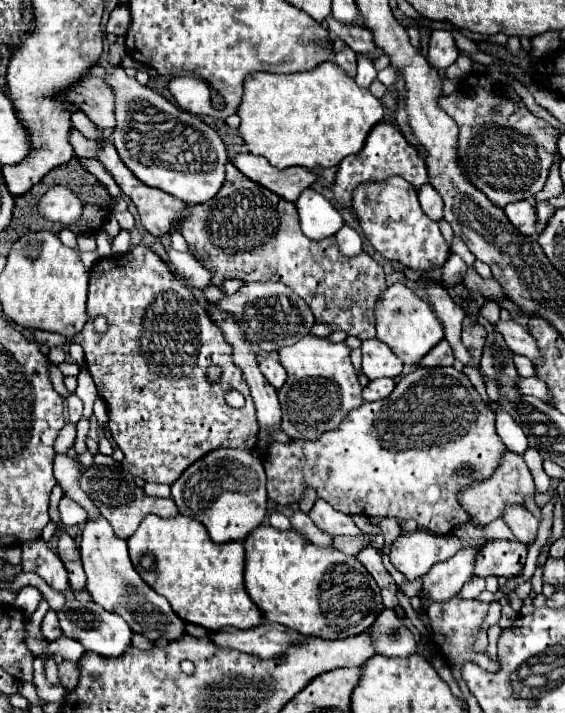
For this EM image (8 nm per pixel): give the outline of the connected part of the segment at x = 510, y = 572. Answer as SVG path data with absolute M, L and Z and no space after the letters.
M487 541L487 547L483 547L483 555L479 555L475 575L515 577L525 565L525 557L527 545L519 541Z

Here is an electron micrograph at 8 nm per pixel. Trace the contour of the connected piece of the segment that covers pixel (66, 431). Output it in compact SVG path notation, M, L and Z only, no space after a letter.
M71 421L65 423L65 427L59 431L59 437L55 441L55 451L67 451L75 441L75 425Z

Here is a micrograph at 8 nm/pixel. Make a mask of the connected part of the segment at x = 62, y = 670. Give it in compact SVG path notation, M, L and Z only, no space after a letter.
M65 661L65 663L59 665L59 679L61 679L61 685L67 691L73 691L77 687L77 683L79 683L79 669L73 663Z

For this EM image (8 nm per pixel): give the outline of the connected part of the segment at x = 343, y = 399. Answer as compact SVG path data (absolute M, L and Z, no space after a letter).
M307 335L295 345L281 347L277 357L287 371L287 381L277 391L283 409L281 429L291 439L317 439L319 435L337 429L349 411L365 403L361 397L363 387L349 361L349 347L345 347L345 343L331 343L327 339Z

